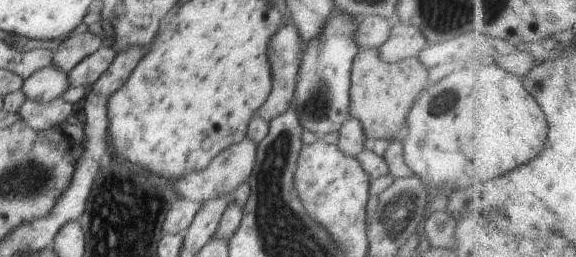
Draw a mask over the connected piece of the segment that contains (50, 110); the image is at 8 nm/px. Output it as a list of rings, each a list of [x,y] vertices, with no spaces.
[[[61,98],[49,102],[27,99],[18,114],[21,121],[31,126],[35,131],[49,129],[61,125],[73,113],[73,104]]]

